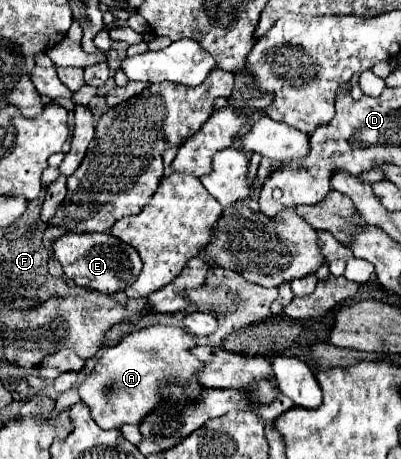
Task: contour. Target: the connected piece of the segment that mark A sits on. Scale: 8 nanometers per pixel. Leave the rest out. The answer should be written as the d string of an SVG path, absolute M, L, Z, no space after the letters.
M153 325L133 331L127 339L121 339L117 345L101 353L101 357L93 363L87 379L79 385L79 397L91 407L91 417L95 423L101 425L101 429L117 429L125 423L139 425L139 421L143 421L143 417L151 413L149 405L159 405L161 401L187 407L195 403L205 389L203 385L199 385L197 379L197 373L203 365L199 365L199 359L191 353L191 349L195 347L197 337L175 325Z

